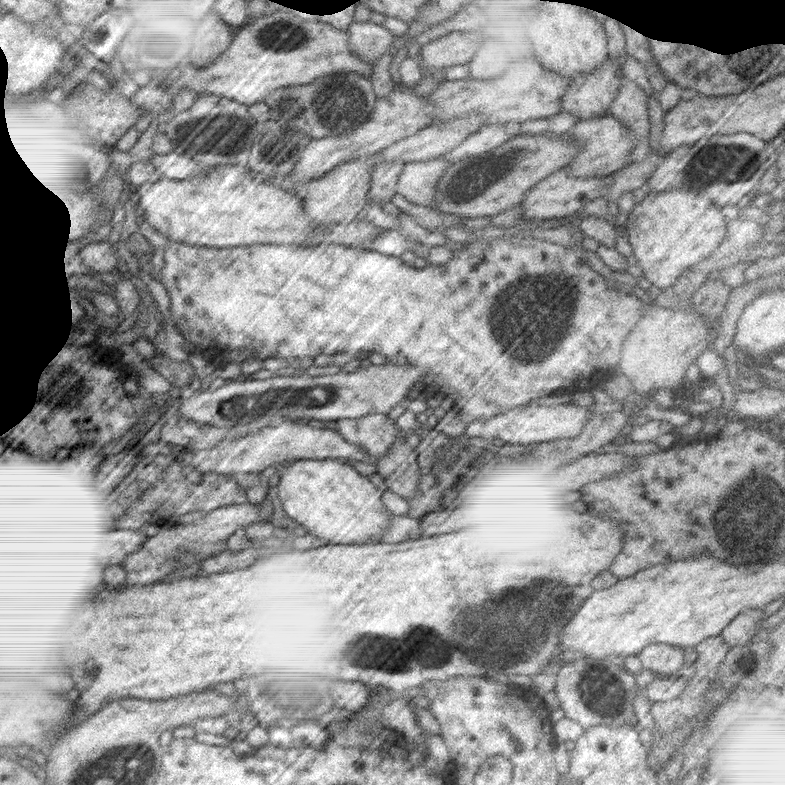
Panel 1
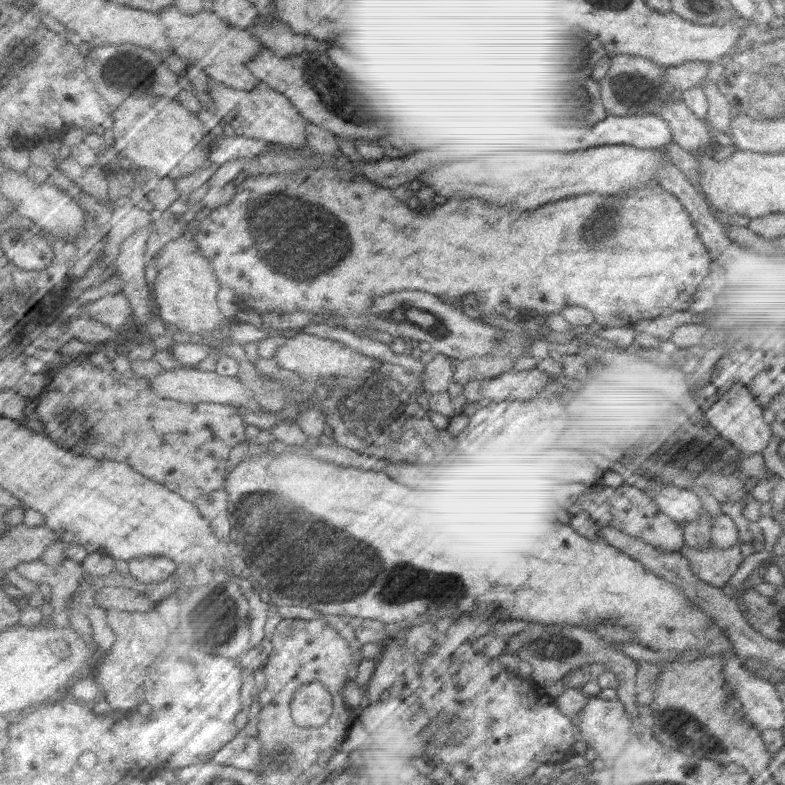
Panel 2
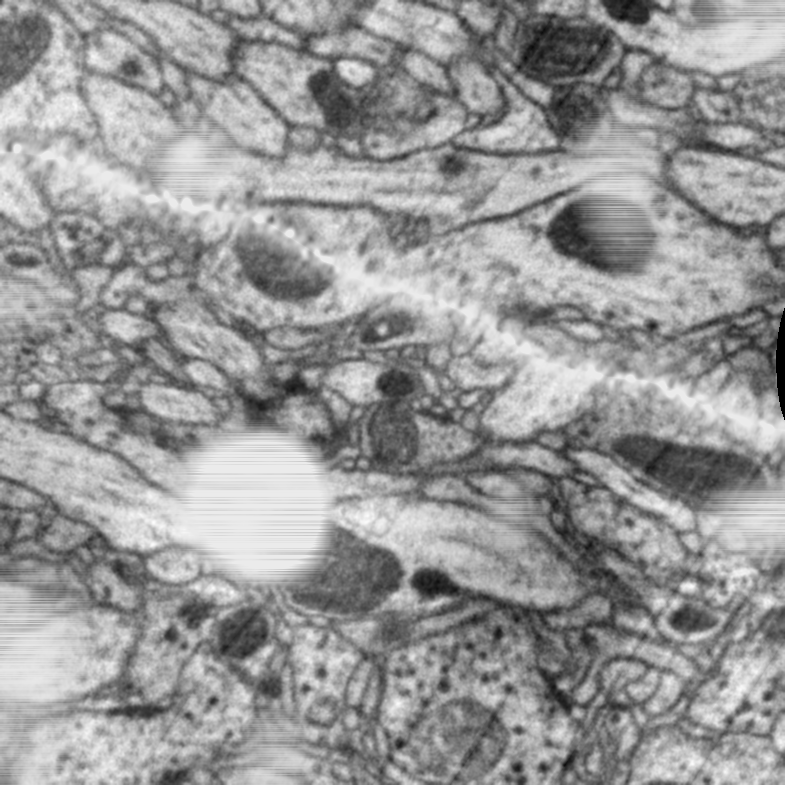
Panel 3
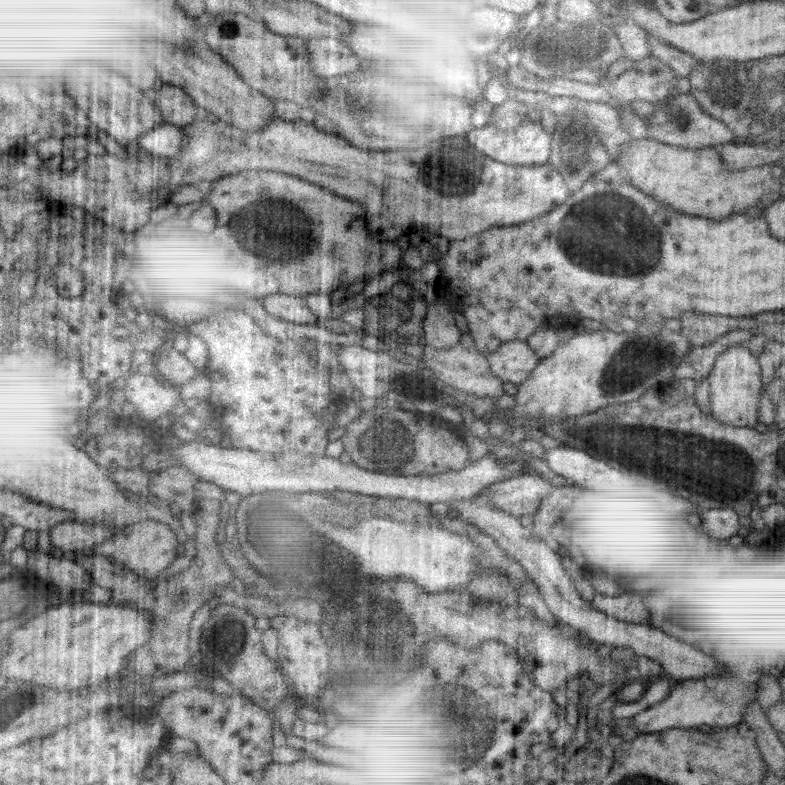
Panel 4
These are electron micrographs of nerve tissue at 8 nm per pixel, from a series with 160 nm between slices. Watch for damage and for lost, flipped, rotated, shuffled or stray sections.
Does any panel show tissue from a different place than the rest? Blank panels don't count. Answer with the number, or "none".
none

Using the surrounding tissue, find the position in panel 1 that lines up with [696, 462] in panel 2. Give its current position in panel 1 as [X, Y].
[130, 499]

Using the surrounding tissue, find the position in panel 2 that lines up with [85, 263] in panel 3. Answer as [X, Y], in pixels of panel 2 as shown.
[94, 250]

